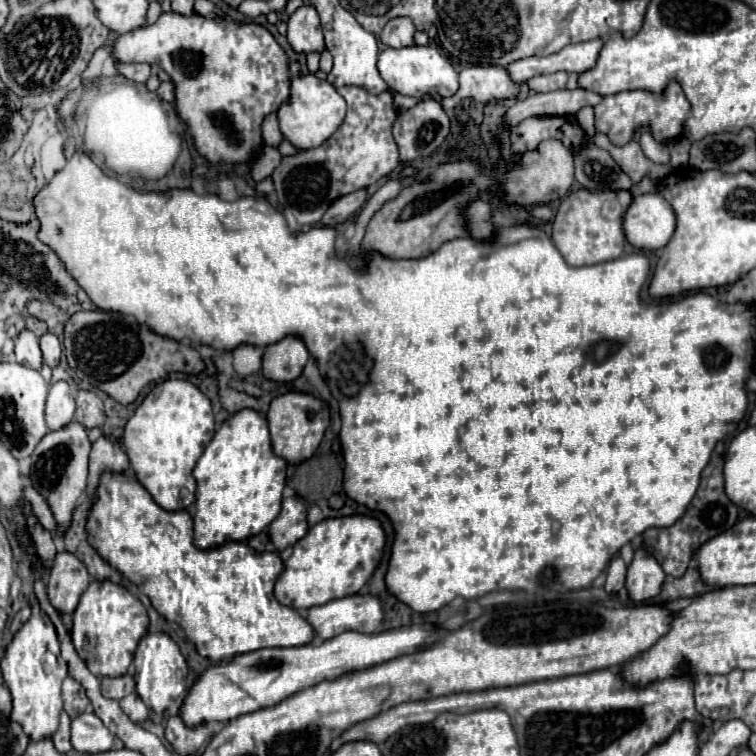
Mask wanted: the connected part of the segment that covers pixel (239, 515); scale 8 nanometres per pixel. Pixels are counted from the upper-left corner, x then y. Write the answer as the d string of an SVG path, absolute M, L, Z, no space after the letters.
M253 409L229 417L199 457L193 477L197 479L195 545L213 549L227 541L243 541L261 533L281 511L287 463L271 451L267 421Z

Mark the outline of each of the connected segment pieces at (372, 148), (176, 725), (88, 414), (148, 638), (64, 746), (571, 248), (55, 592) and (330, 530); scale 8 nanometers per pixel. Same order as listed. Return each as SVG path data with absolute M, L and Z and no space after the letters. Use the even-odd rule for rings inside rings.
M341 87L339 93L347 101L347 117L339 131L317 149L283 157L283 163L273 173L279 203L289 207L301 225L319 223L337 197L369 187L399 167L399 149L391 135L391 127L397 119L393 95L389 91L371 95L359 87Z
M173 713L167 721L165 737L179 755L189 755L205 745L207 737L209 737L209 727L207 727L207 723L201 723L197 727L187 727L183 723L183 719L179 717L179 713Z
M79 391L75 421L79 421L85 429L101 427L105 423L103 401L93 391Z
M147 633L139 641L139 651L135 651L133 665L135 665L135 683L137 683L135 691L143 699L143 703L155 713L163 713L165 709L171 709L181 697L181 693L185 693L187 689L185 685L187 661L181 655L177 643L165 633Z
M61 711L61 723L59 723L59 729L57 733L53 735L53 743L55 743L55 749L59 753L69 753L73 747L71 747L71 741L69 741L69 731L71 729L71 719L65 711Z
M587 189L571 191L561 201L559 211L553 219L553 241L559 253L563 253L563 259L569 265L593 265L619 257L625 245L621 221L631 201L633 197L629 191L609 191L609 193L605 191L591 193Z
M57 553L49 579L47 597L49 603L61 613L71 615L79 603L79 597L89 585L89 573L85 565L71 553Z
M349 515L349 517L335 517L335 519L325 519L319 521L309 529L309 533L299 539L293 547L293 555L285 561L285 571L277 579L275 585L275 597L279 603L293 607L293 609L311 609L315 605L323 605L331 599L355 595L361 589L367 587L369 579L373 577L377 565L383 559L385 551L385 531L381 523L373 517L367 515Z

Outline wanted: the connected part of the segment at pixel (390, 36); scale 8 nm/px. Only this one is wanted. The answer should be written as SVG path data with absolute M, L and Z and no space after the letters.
M395 17L391 19L385 29L381 31L381 41L389 47L411 47L413 45L413 35L415 35L415 25L407 17Z

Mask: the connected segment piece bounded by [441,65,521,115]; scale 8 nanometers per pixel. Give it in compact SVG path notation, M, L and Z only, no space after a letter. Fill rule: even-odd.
M471 65L471 67L465 67L461 73L459 73L459 91L449 98L442 99L442 107L449 115L452 113L456 105L464 100L471 99L471 101L477 101L477 103L487 103L491 99L495 101L501 101L501 99L517 99L519 97L519 83L515 83L509 75L509 71L505 67L497 67L497 65Z

